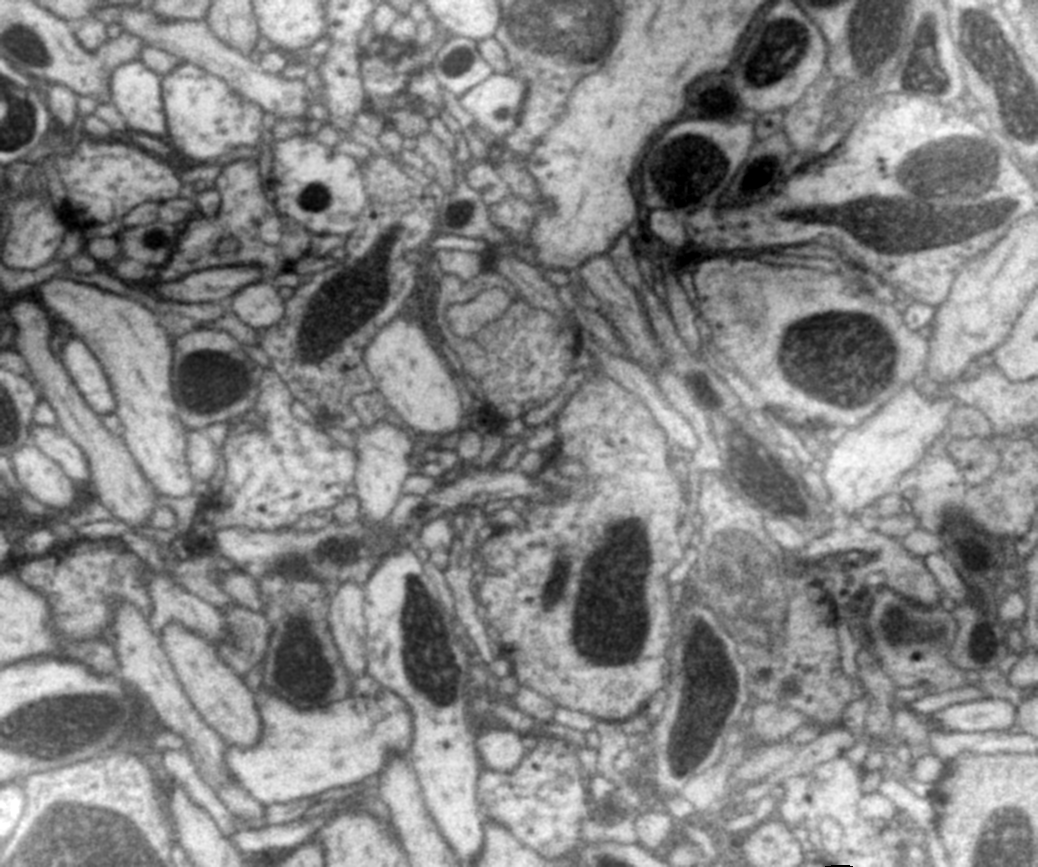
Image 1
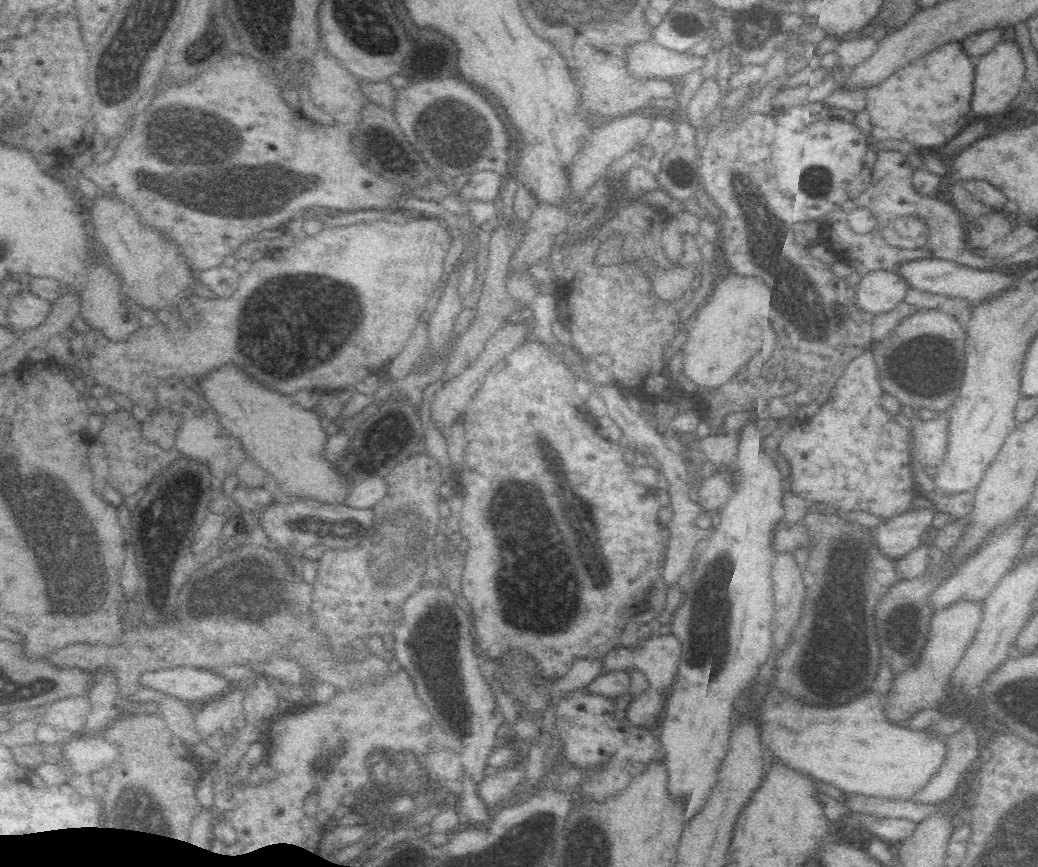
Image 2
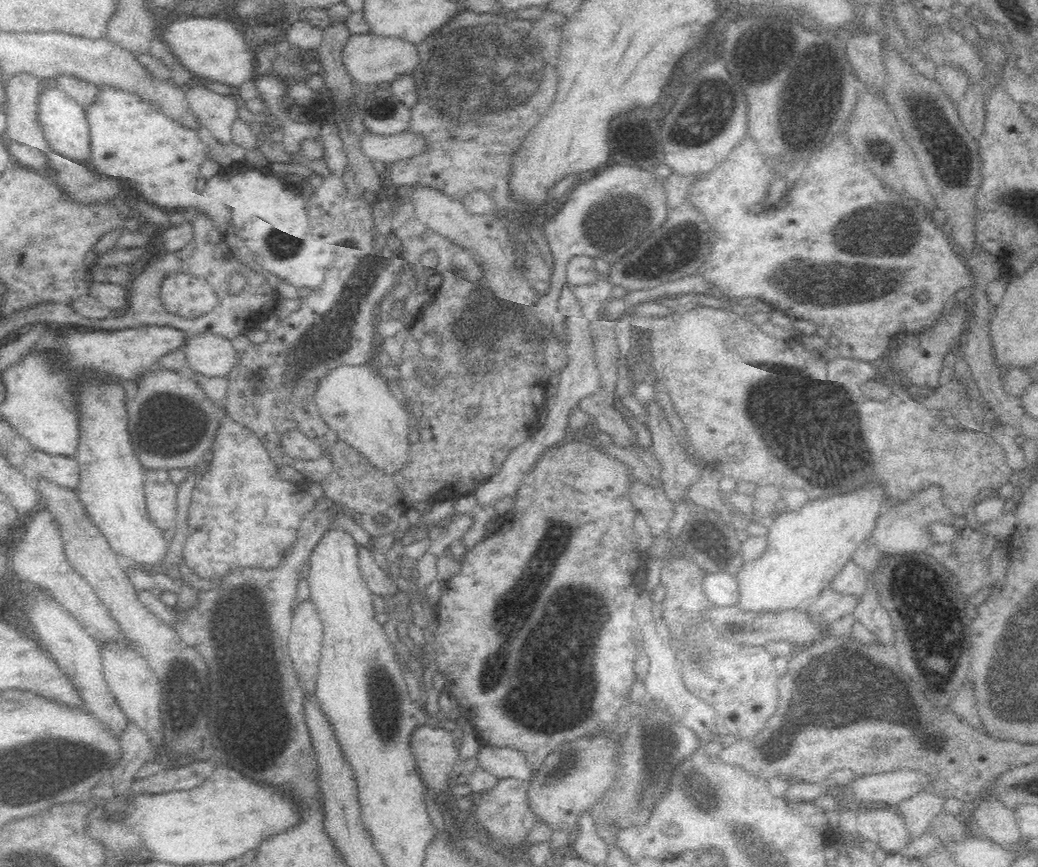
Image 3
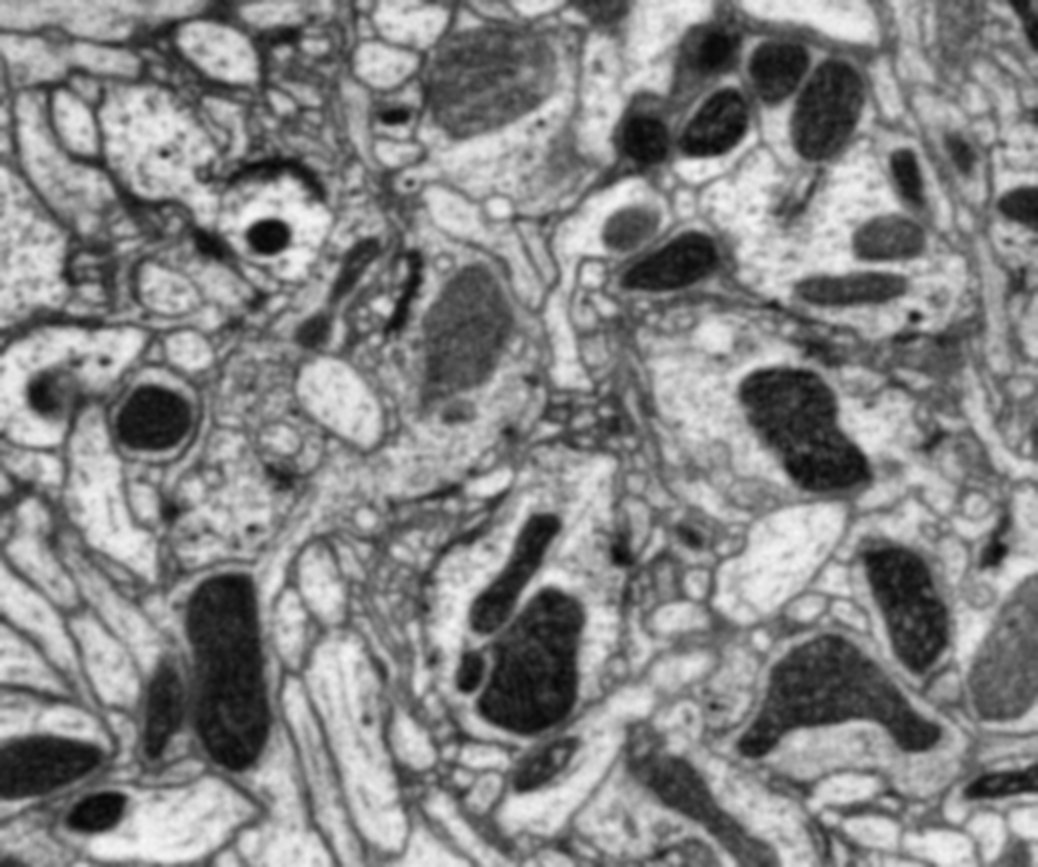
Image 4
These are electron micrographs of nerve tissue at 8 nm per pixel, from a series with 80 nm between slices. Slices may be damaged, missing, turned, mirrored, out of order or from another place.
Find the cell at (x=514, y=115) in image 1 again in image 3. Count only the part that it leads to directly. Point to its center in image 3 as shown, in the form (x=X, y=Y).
(x=389, y=149)

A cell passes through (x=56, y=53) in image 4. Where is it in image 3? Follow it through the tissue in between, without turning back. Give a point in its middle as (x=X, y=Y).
(x=46, y=55)

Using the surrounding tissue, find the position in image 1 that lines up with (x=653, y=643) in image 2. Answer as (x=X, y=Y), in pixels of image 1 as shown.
(x=489, y=682)

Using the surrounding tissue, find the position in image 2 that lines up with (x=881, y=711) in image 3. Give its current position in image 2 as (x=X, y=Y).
(x=214, y=611)

